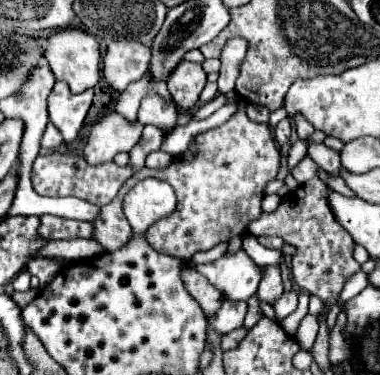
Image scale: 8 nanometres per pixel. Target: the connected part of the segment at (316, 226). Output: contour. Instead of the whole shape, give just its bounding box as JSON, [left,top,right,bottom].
[248,177,360,307]

